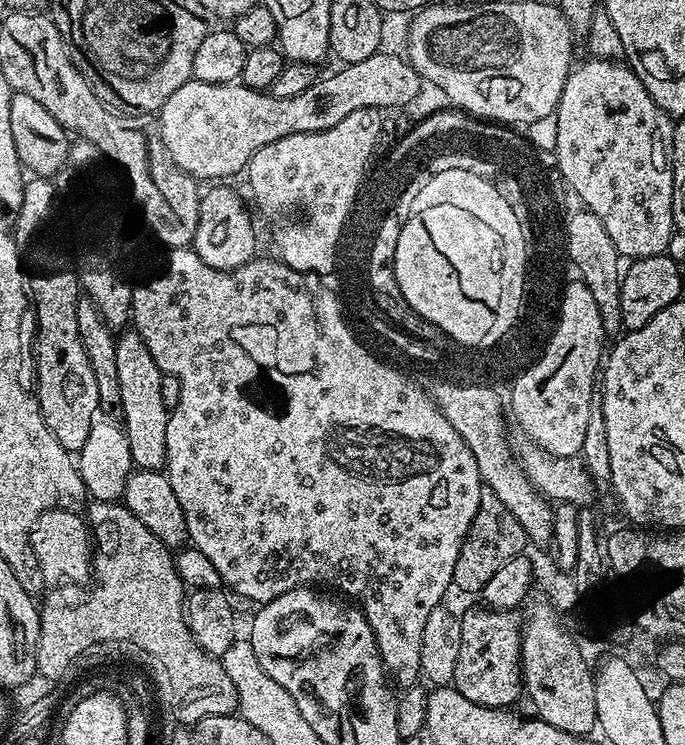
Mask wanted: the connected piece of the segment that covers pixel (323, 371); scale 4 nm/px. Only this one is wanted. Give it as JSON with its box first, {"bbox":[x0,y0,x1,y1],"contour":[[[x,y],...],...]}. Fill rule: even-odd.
{"bbox":[130,247,482,690],"contour":[[[191,247],[170,248],[163,254],[165,256],[158,257],[149,266],[148,273],[141,280],[139,277],[135,281],[130,324],[142,342],[146,342],[146,350],[154,354],[154,362],[158,362],[161,373],[178,378],[180,383],[178,406],[168,413],[163,471],[182,506],[191,547],[202,550],[202,554],[210,558],[218,570],[221,585],[229,593],[245,596],[256,606],[295,588],[323,586],[337,593],[345,592],[340,594],[359,605],[370,630],[374,630],[384,670],[391,683],[401,684],[399,687],[404,690],[417,687],[422,676],[422,633],[429,621],[430,610],[440,606],[448,588],[450,592],[453,587],[458,550],[462,550],[466,530],[470,530],[470,522],[474,522],[474,514],[478,514],[482,481],[478,462],[474,454],[470,454],[470,446],[457,439],[456,433],[436,411],[434,402],[425,400],[403,371],[400,373],[398,369],[383,364],[376,352],[365,355],[347,334],[340,332],[338,340],[324,336],[320,329],[322,320],[315,308],[282,310],[282,294],[278,290],[270,290],[270,294],[268,290],[260,290],[260,274],[246,274],[245,264],[231,272],[223,272],[214,266],[206,266]],[[382,434],[388,434],[394,440],[386,440]]]}

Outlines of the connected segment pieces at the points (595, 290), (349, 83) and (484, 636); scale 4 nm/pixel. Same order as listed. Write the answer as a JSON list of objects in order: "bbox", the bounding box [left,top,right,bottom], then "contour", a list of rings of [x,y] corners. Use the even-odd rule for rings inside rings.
[{"bbox":[567,210,622,333],"contour":[[[579,210],[572,217],[567,217],[567,259],[577,268],[579,279],[590,290],[594,302],[598,302],[598,314],[602,314],[602,326],[605,333],[619,333],[622,328],[622,306],[620,305],[620,277],[622,275],[622,257],[620,251],[610,242],[606,226],[593,212]]]},{"bbox":[158,50,422,182],"contour":[[[381,50],[362,62],[343,65],[341,72],[321,75],[302,94],[277,98],[271,91],[247,88],[245,84],[211,84],[187,80],[158,113],[160,137],[170,158],[197,181],[220,182],[223,176],[243,173],[248,160],[262,146],[299,132],[330,130],[355,111],[400,108],[420,92],[422,81],[414,66],[403,56]]]},{"bbox":[452,606,522,709],"contour":[[[487,606],[479,607],[460,616],[462,644],[459,647],[452,684],[460,691],[462,698],[470,698],[470,702],[478,702],[487,708],[511,709],[512,703],[522,696],[522,620],[521,617],[516,617],[517,613],[512,610],[498,612]]]}]

